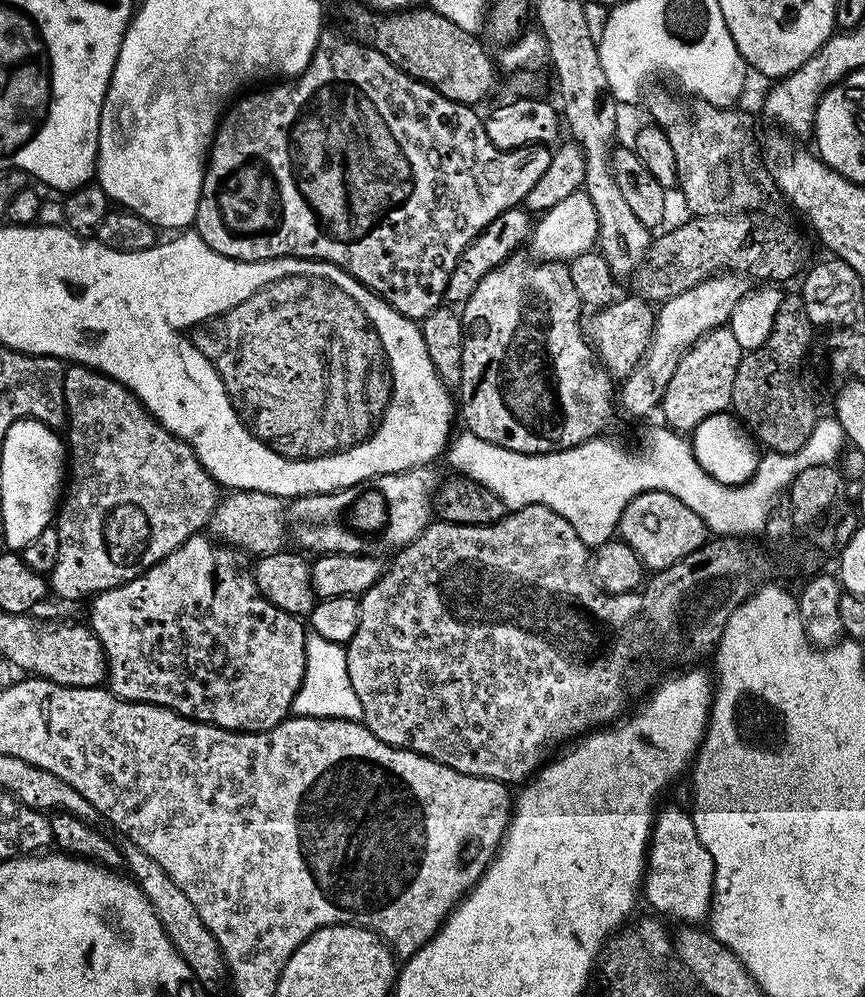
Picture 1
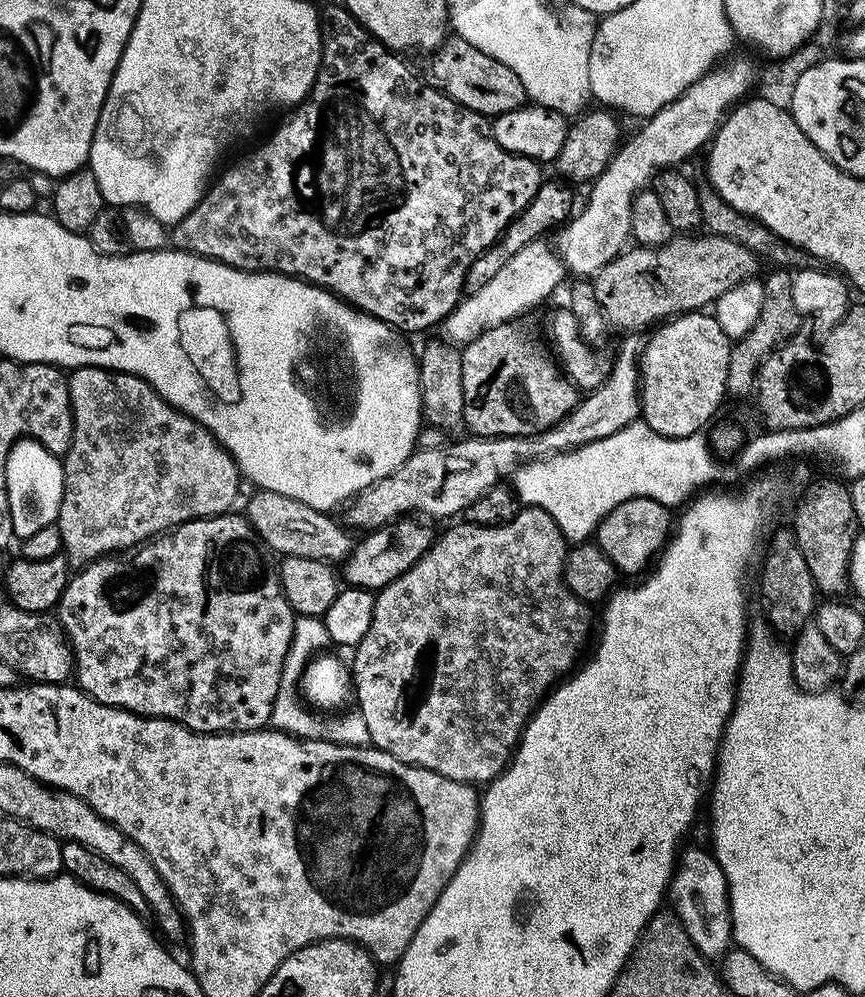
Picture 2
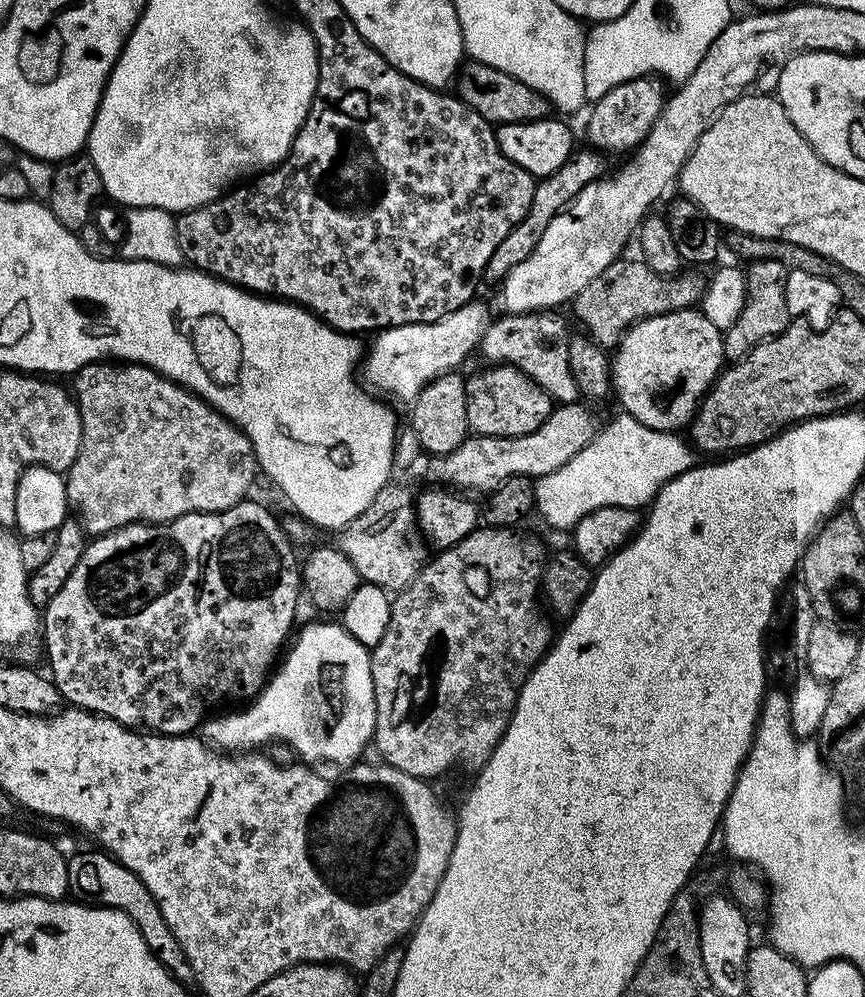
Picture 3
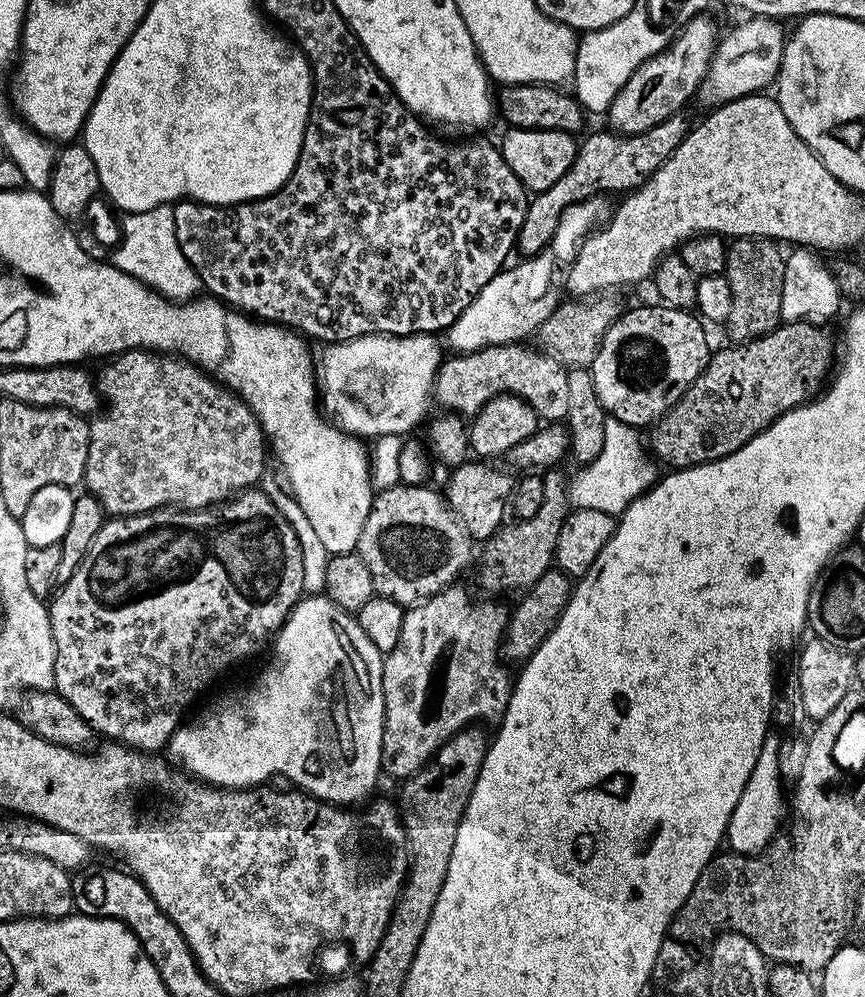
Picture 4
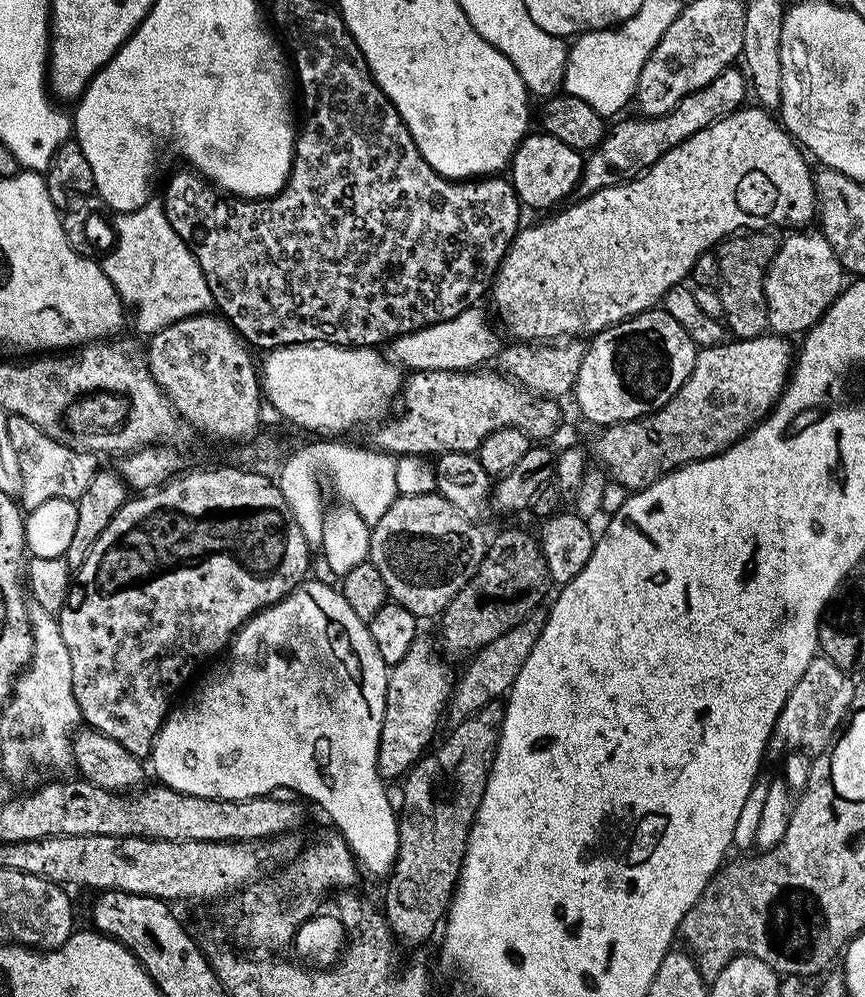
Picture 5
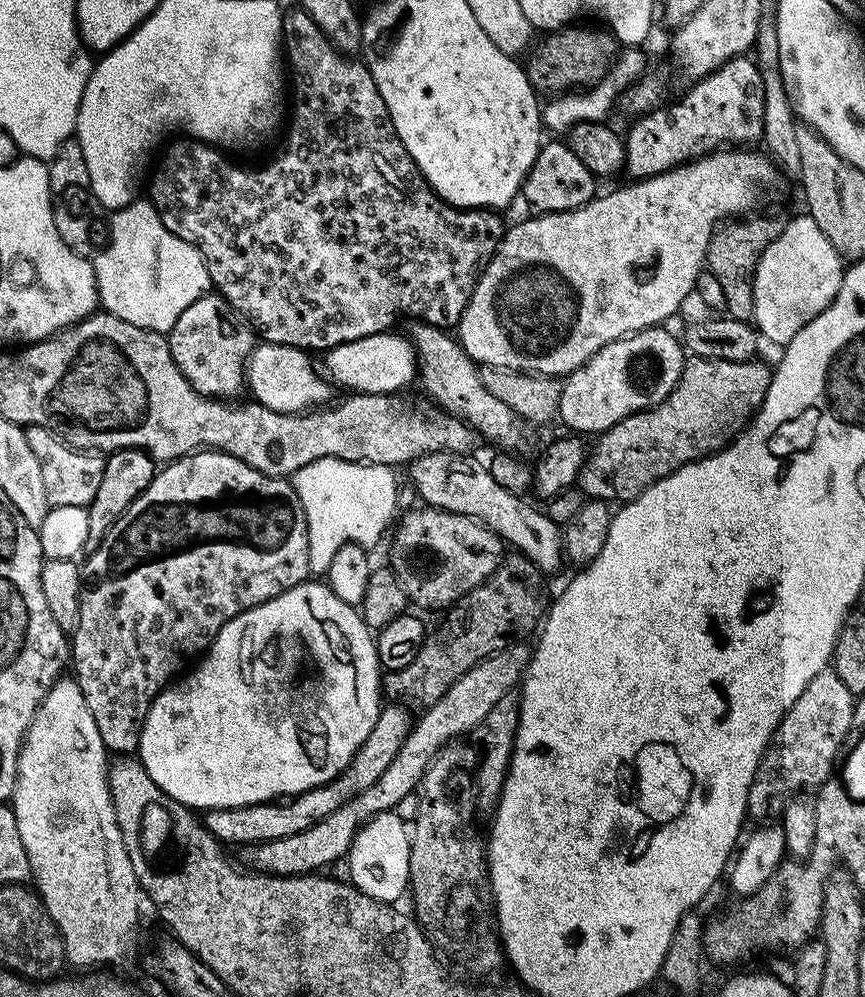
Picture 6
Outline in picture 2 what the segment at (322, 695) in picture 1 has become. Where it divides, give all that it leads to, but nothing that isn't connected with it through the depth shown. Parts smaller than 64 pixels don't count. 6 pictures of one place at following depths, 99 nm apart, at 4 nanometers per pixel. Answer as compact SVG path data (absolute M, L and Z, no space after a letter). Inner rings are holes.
M297 616L294 634L292 635L292 645L286 656L284 669L282 670L282 682L278 690L278 698L274 702L274 710L270 721L273 729L286 732L290 736L297 738L307 738L309 740L329 740L331 744L359 744L361 746L369 743L366 722L360 716L359 711L345 711L343 714L328 714L323 720L319 711L313 710L298 695L298 685L301 683L304 669L308 663L321 650L329 647L328 631L324 625L323 619L319 616ZM320 648L320 649L319 649ZM297 696L297 697L296 697ZM348 712L348 713L347 713ZM344 715L345 716L340 716ZM336 716L336 717L332 717Z

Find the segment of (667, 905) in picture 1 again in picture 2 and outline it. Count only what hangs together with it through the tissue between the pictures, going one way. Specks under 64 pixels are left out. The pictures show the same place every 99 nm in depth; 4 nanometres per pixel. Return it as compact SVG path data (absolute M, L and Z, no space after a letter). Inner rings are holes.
M707 847L686 848L679 853L676 871L672 873L670 904L672 900L671 907L700 953L705 958L720 958L734 944L726 874L722 874L722 866Z

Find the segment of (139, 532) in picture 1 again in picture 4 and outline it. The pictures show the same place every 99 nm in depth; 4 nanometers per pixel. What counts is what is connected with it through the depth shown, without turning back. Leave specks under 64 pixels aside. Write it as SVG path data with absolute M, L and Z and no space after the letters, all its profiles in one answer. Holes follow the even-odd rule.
M133 350L119 353L107 361L108 364L100 372L100 377L95 377L94 383L102 408L99 414L93 415L90 420L90 450L86 454L86 470L84 471L83 487L97 502L104 507L105 513L112 518L137 516L143 512L155 512L168 510L175 506L180 510L193 508L211 508L219 506L233 496L259 485L260 476L266 469L264 452L266 456L266 437L256 421L256 415L248 409L247 402L230 389L224 387L219 380L213 378L203 368L191 364L183 358L177 358L172 354L161 354L151 350Z

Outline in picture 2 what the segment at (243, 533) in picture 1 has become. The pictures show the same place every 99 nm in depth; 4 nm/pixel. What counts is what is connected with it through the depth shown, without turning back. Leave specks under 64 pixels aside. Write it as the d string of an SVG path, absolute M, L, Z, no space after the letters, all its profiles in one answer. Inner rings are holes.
M263 490L253 493L248 500L246 519L252 523L252 529L264 539L264 543L273 553L281 557L297 556L329 562L343 562L351 554L354 547L354 539L352 540L351 536L353 533L344 532L345 525L331 520L333 517L329 513L314 510L306 506L306 502L298 502L286 494Z

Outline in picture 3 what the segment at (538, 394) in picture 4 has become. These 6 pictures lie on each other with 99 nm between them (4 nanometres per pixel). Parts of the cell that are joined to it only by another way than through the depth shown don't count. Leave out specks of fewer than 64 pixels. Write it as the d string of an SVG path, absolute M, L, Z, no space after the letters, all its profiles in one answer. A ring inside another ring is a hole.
M556 310L543 312L518 312L501 315L501 320L493 319L484 330L484 337L478 345L479 355L488 359L489 365L508 364L522 370L531 380L538 382L542 390L560 404L574 404L581 394L572 380L568 365L569 337L564 336L564 320Z

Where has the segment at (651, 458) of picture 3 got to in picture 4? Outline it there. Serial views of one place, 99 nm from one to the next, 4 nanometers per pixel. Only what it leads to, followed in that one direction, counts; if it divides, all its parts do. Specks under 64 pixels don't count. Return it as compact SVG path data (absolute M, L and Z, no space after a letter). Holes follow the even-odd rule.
M608 418L605 422L605 445L602 452L593 461L583 465L580 473L570 480L570 500L576 508L589 508L590 510L602 510L606 514L619 517L621 512L626 511L643 492L648 491L658 479L657 465L653 457L646 451L646 444L640 441L641 433L631 424L623 424L621 420Z

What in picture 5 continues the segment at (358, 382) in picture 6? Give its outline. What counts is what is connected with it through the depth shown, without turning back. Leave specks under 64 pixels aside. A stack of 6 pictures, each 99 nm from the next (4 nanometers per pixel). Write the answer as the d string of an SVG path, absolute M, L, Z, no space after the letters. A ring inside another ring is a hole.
M473 306L446 322L438 322L425 328L419 328L417 332L407 332L404 336L397 336L390 344L391 359L405 369L408 367L408 370L418 372L426 370L463 372L487 365L484 363L488 359L489 363L499 353L502 341L496 337L491 322L478 309L479 307Z

